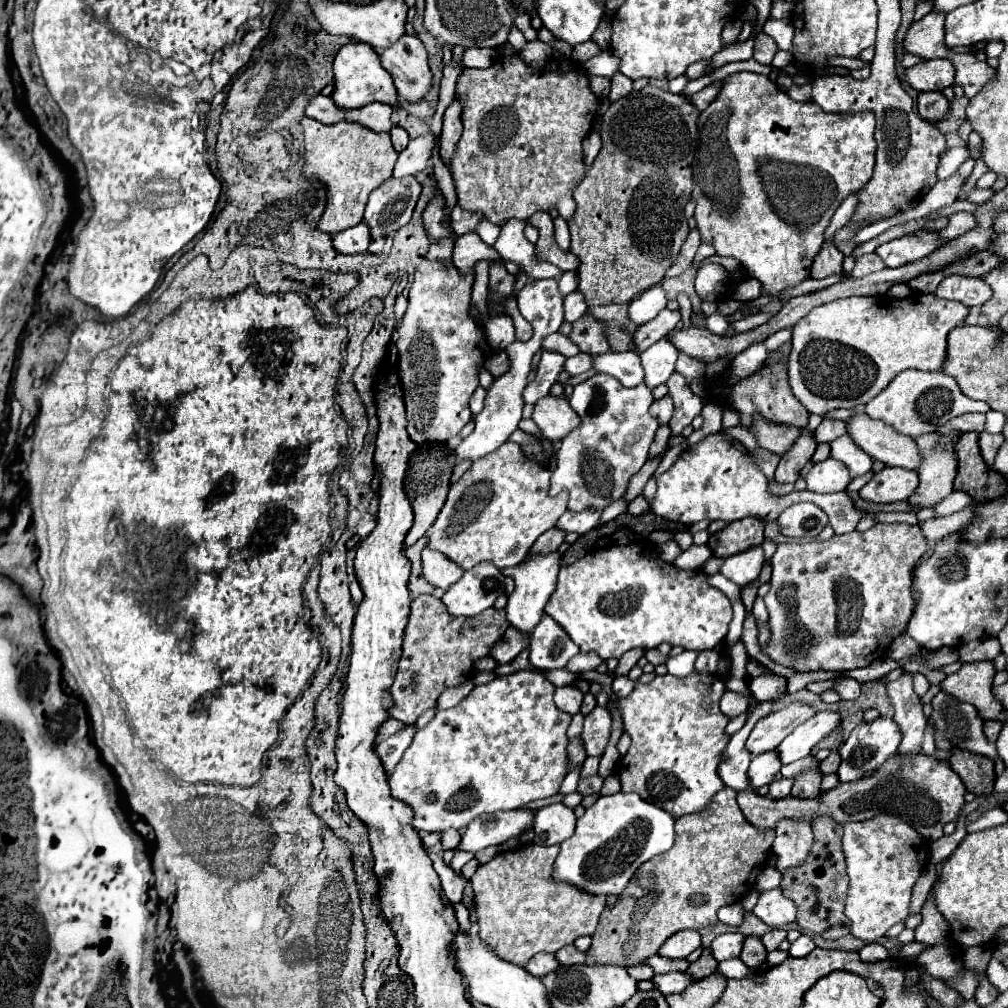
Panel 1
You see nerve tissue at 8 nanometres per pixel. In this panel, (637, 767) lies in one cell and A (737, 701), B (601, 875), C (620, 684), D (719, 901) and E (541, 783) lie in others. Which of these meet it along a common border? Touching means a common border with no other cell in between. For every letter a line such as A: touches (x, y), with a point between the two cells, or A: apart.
A: touches (719, 706)
B: touches (650, 802)
C: touches (629, 694)
D: touches (705, 808)
E: apart

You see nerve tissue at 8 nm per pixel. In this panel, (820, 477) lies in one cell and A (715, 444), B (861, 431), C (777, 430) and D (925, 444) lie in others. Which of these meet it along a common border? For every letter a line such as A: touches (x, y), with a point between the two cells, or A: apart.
A: touches (824, 493)
B: apart
C: apart
D: apart

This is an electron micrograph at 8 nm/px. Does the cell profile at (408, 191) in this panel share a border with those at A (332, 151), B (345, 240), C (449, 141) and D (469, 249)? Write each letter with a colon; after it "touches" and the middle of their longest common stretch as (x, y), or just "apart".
A: touches (370, 193)
B: touches (368, 229)
C: apart
D: apart

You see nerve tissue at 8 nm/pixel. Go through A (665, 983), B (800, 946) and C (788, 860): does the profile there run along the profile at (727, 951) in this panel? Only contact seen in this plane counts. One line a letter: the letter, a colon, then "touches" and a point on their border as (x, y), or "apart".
A: apart
B: apart
C: apart

